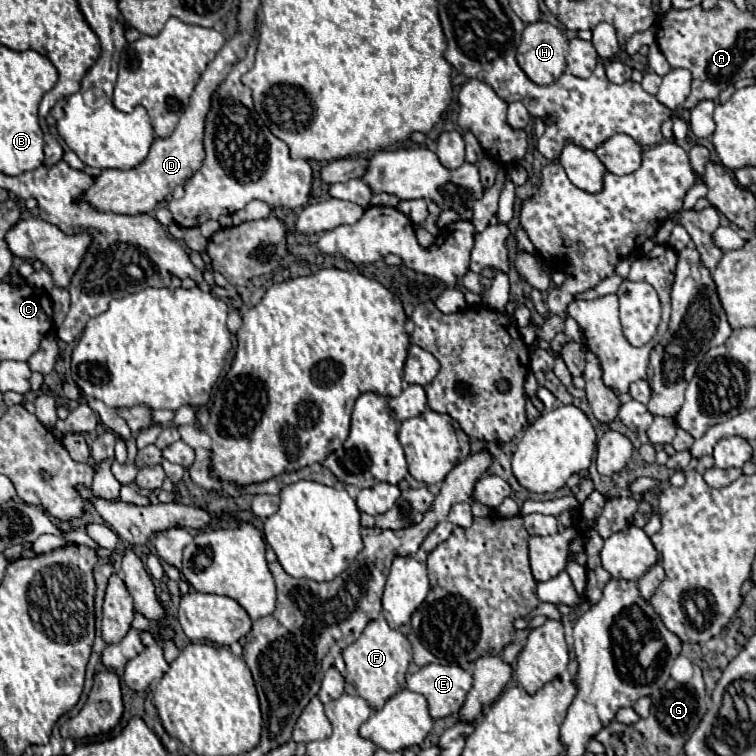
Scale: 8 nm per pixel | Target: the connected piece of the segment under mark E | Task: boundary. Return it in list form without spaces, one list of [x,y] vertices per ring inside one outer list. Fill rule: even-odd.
[[[427,664],[407,676],[407,688],[427,698],[433,720],[459,712],[471,686],[473,676],[457,664]]]

